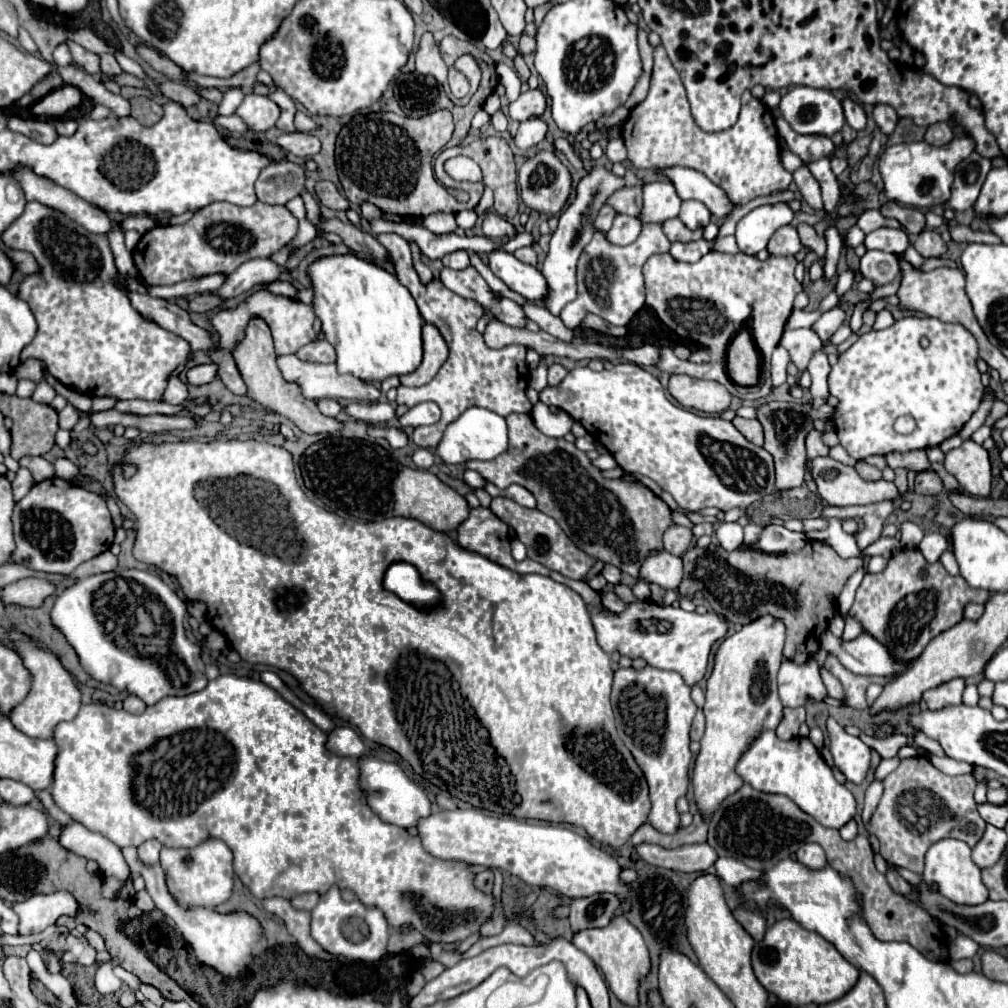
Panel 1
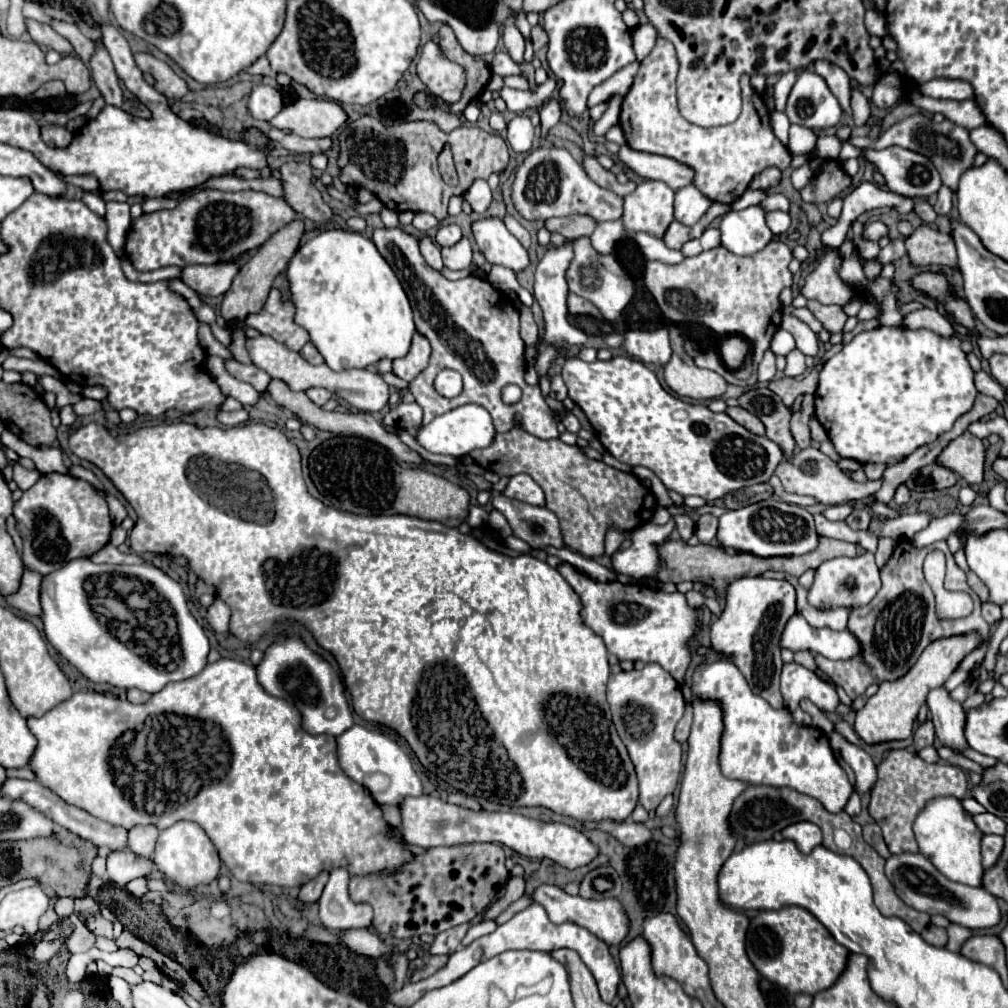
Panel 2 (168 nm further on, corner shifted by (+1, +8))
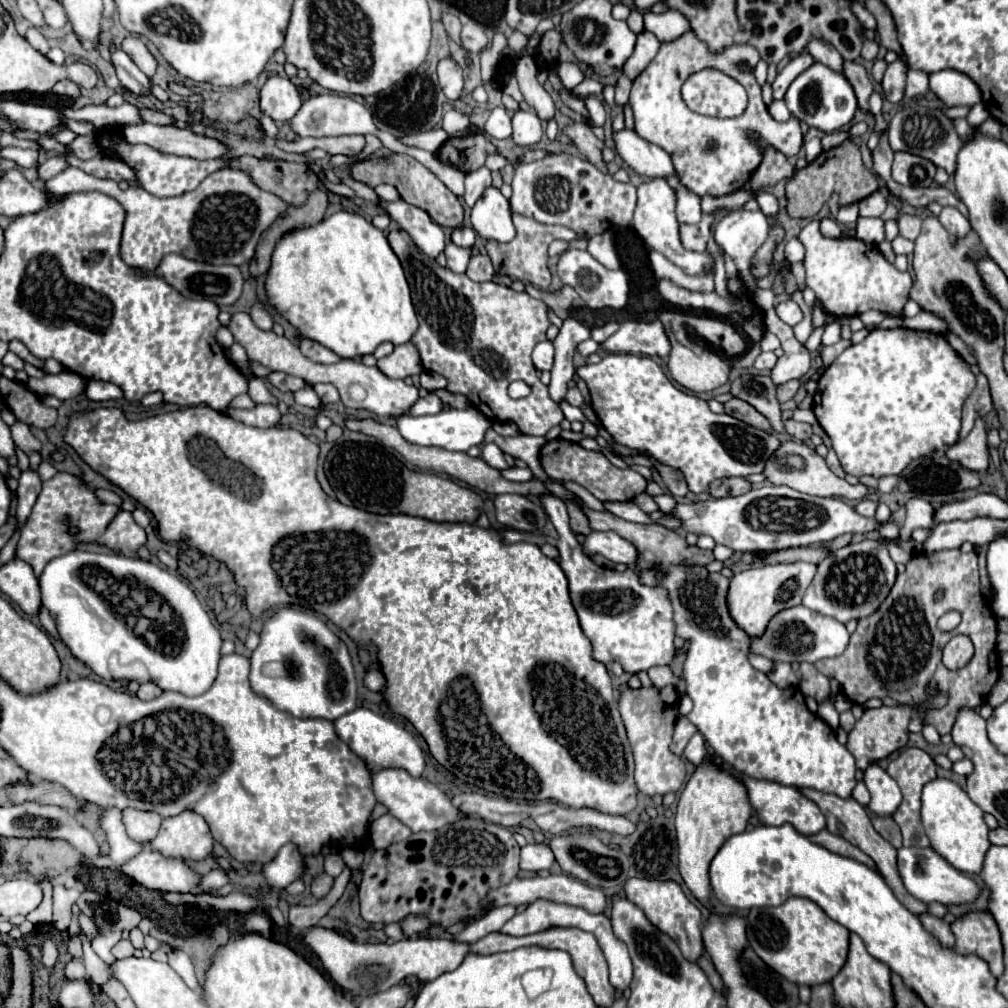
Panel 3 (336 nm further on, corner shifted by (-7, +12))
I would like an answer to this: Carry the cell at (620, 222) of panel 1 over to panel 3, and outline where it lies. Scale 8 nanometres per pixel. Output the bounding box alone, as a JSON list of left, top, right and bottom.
[587,232,621,270]

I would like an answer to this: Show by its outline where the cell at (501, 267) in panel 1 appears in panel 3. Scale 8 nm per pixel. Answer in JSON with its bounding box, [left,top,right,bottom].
[471,186,515,242]

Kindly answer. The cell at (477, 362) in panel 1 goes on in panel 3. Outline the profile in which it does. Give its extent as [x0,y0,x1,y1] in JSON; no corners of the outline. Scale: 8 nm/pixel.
[387,230,563,436]

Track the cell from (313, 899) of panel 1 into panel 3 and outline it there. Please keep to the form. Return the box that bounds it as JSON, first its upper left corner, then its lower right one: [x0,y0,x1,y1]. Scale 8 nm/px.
[311,872,333,898]

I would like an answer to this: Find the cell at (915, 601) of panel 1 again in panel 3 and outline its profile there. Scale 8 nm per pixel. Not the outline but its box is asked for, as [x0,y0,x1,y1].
[815,550,999,736]

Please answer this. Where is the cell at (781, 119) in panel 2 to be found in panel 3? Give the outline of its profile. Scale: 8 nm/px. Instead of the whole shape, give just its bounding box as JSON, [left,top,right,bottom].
[769,100,791,120]

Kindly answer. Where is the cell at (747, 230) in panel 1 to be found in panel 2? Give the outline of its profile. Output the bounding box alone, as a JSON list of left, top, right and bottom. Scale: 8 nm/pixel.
[721,206,771,252]

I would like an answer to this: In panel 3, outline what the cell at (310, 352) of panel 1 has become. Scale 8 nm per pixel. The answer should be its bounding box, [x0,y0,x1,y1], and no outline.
[301,338,341,364]

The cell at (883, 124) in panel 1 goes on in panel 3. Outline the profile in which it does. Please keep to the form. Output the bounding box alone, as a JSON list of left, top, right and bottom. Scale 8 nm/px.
[883,60,907,102]

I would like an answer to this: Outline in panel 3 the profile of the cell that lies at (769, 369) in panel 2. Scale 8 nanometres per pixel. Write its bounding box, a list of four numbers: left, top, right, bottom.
[755,352,777,370]

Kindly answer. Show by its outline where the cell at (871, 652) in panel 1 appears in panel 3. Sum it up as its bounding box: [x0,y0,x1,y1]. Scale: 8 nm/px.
[749,604,849,664]

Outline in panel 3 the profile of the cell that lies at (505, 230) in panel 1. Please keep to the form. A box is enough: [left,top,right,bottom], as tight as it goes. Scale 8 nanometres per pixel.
[463,166,491,206]

